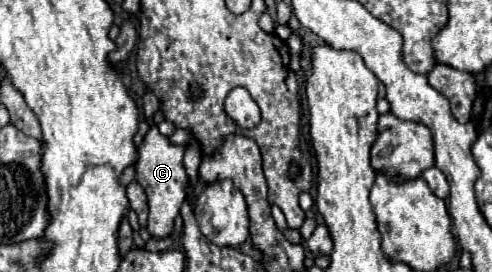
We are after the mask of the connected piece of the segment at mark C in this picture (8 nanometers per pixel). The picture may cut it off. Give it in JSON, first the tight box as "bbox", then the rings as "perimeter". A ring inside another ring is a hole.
{"bbox":[135,124,187,238],"perimeter":[[[153,124],[145,134],[139,146],[139,160],[135,166],[135,182],[143,186],[149,204],[149,222],[147,230],[153,238],[169,236],[173,230],[173,220],[179,216],[179,208],[185,202],[185,188],[187,188],[187,172],[183,166],[185,146],[175,146],[167,136],[163,136],[157,126]]]}

